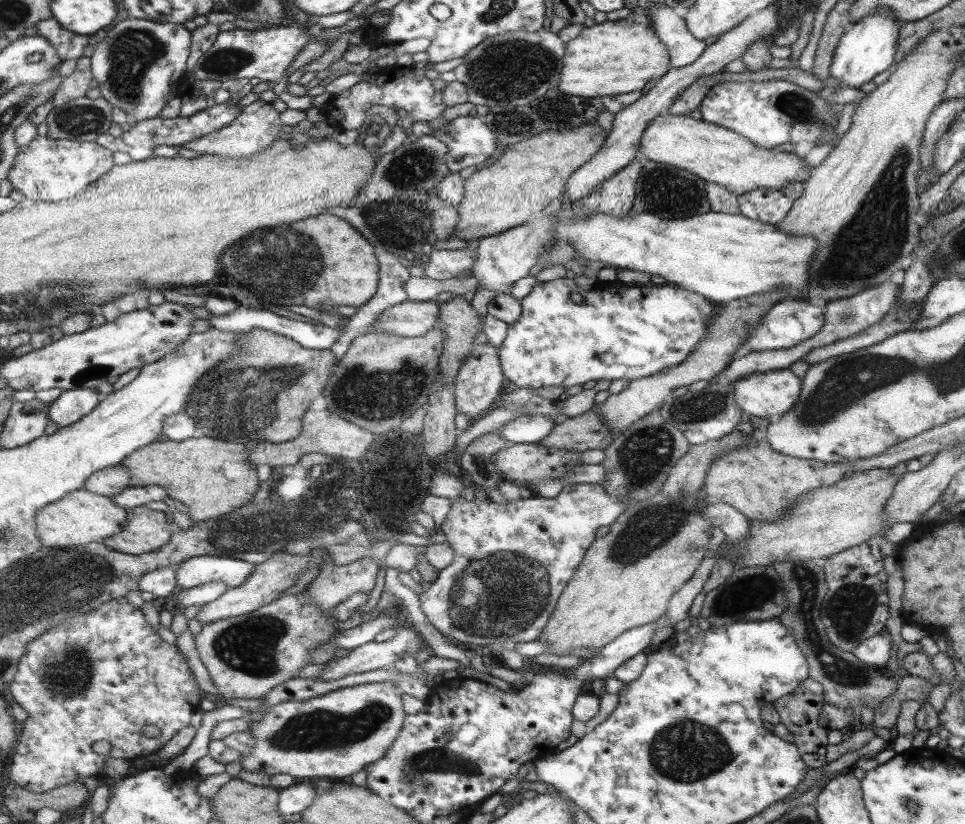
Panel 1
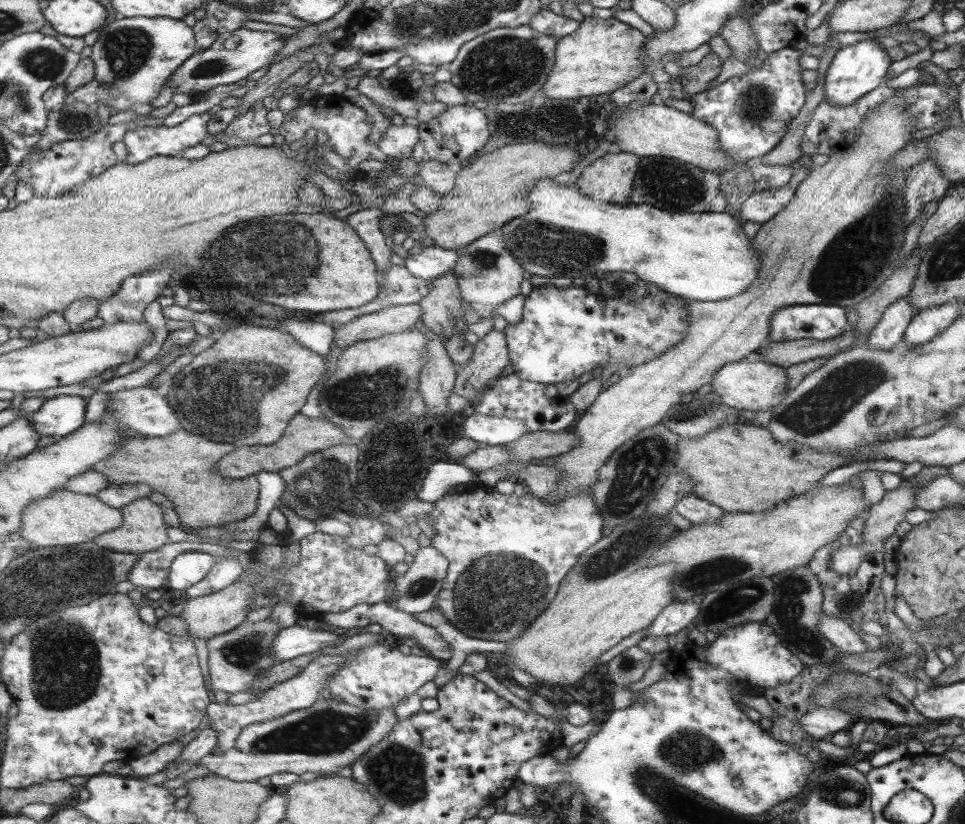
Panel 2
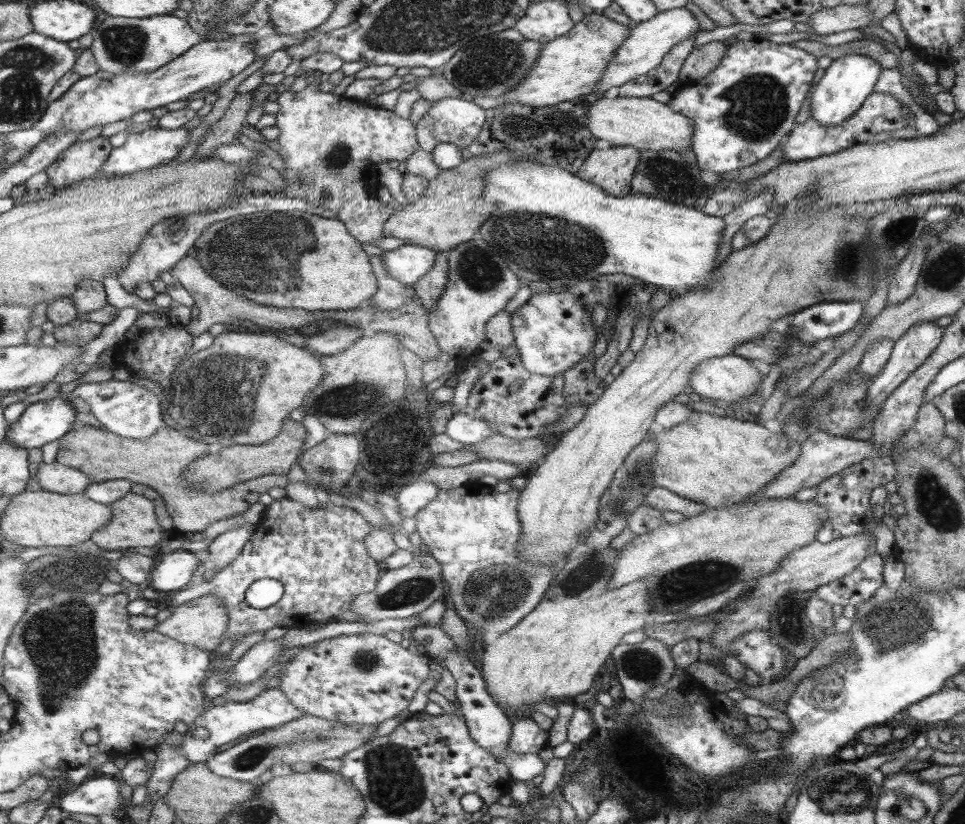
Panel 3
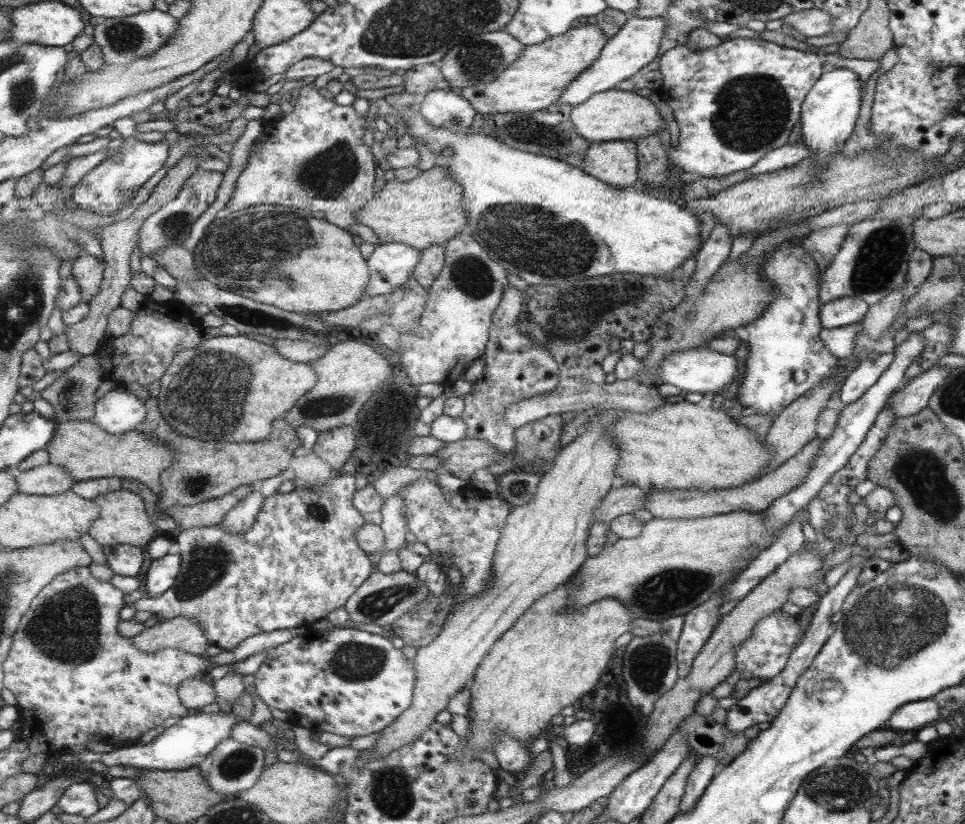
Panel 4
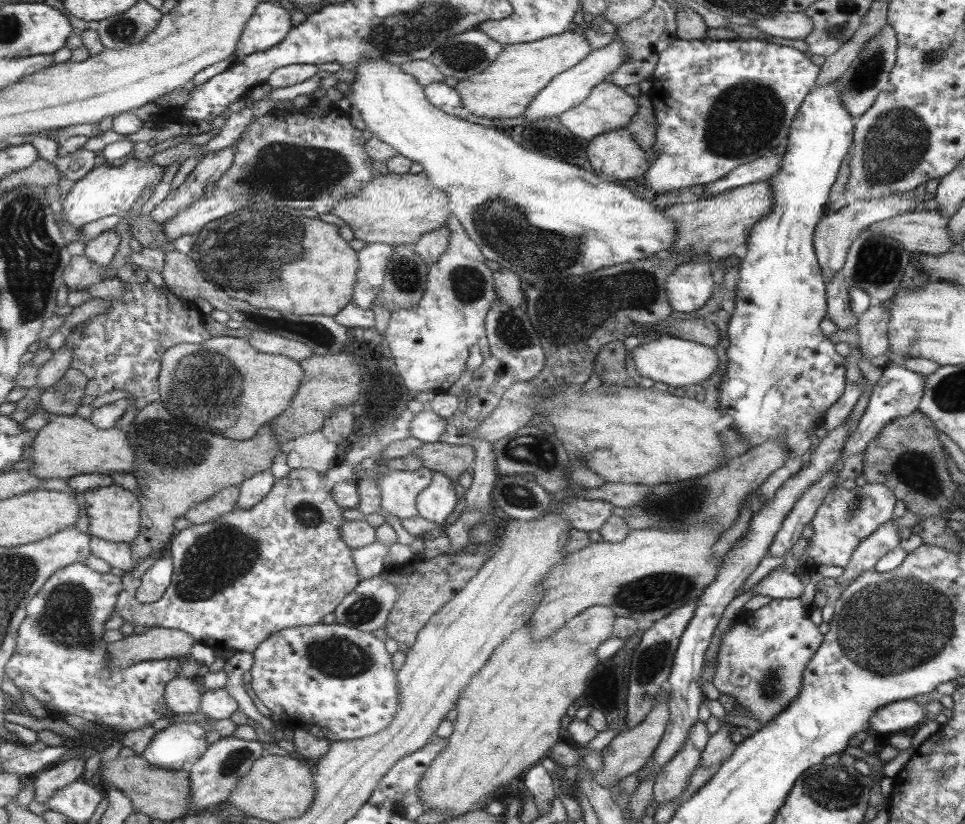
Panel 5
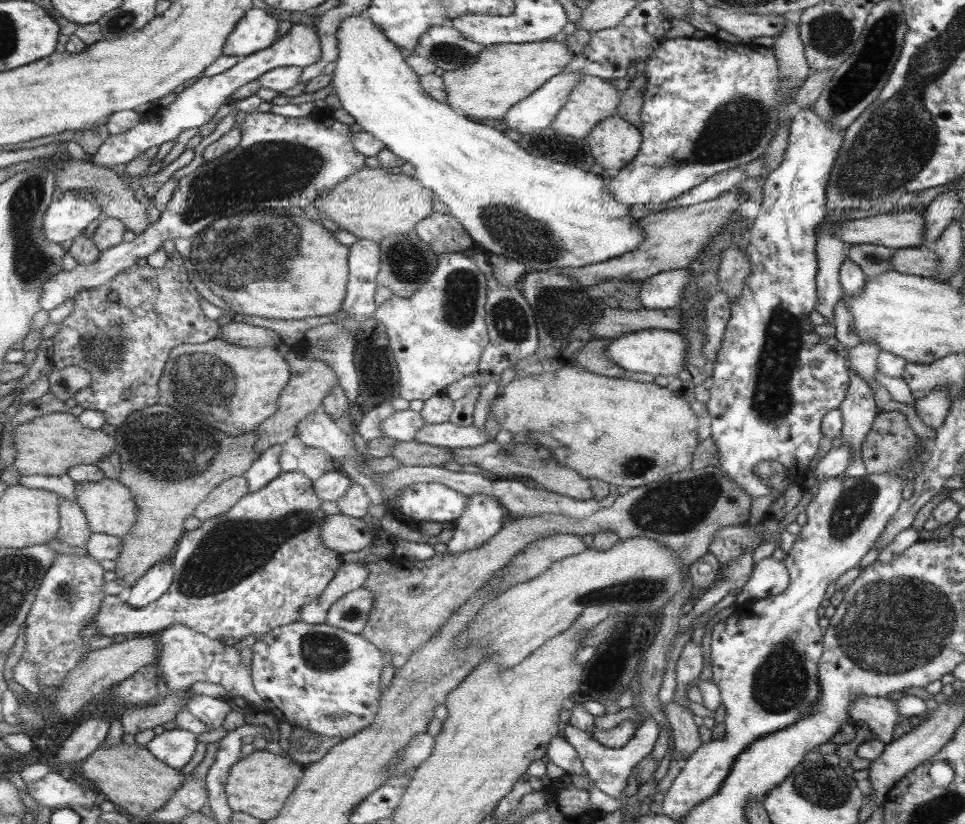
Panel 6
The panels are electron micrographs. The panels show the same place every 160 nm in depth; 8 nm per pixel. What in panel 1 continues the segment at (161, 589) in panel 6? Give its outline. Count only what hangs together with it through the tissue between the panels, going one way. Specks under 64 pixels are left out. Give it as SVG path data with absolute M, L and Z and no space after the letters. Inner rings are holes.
M205 555L190 558L183 562L179 567L178 572L178 585L183 589L193 588L195 586L201 586L209 582L223 581L228 584L228 588L237 588L245 582L254 573L256 565L252 562L247 562L239 558L217 556L217 555Z

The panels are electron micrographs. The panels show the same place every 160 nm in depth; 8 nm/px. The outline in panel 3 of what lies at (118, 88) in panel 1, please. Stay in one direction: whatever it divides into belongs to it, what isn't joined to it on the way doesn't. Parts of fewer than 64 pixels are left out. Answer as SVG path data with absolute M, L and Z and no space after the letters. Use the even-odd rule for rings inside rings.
M172 15L109 18L96 27L93 38L90 49L94 52L100 70L106 71L108 75L155 72L188 53L203 40L202 36L193 30L188 19Z

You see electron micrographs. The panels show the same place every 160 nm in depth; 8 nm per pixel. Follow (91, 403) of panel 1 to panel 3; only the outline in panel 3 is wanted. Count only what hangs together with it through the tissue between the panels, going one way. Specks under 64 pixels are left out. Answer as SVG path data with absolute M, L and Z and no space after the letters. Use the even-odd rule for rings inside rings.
M65 395L28 405L23 416L10 425L7 439L17 446L41 448L60 440L78 426L76 408Z

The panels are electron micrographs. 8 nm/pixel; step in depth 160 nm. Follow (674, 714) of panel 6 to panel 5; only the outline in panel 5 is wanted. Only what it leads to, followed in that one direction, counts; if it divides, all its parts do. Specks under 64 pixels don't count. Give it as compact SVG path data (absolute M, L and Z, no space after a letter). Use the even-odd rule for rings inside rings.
M696 722L689 730L685 745L673 756L667 765L656 774L652 785L653 804L658 806L672 802L688 788L688 780L694 768L698 766L701 752L704 750L710 735L706 724Z

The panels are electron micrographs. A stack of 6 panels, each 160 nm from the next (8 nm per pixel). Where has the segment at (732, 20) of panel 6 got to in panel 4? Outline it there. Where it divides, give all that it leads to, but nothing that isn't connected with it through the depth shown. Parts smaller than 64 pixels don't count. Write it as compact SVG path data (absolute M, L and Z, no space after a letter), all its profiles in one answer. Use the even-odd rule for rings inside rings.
M813 7L789 14L781 20L783 21L783 25L792 26L796 31L807 38L828 34L832 27L831 16Z

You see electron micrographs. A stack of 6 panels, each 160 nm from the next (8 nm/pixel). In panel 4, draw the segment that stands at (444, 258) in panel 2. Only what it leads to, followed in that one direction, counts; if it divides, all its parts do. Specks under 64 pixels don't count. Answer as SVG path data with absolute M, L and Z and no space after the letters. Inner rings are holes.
M401 242L378 244L367 261L372 278L365 297L389 295L404 288L420 266L423 253Z

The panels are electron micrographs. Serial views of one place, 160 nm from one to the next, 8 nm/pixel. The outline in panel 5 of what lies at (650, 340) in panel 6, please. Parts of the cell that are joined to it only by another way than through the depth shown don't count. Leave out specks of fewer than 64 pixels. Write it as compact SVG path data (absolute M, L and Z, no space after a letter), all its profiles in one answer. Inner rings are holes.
M663 335L647 344L641 342L629 352L629 356L641 376L650 378L653 382L663 382L667 386L678 387L679 391L686 388L699 389L701 382L707 381L713 373L722 368L719 356L711 347L668 335Z

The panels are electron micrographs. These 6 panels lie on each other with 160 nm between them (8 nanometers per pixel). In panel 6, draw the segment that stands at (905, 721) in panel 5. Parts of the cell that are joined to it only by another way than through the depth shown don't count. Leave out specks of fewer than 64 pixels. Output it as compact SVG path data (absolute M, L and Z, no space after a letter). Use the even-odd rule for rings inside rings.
M855 695L852 702L848 703L851 722L857 725L866 724L875 740L885 745L891 742L895 723L900 716L889 698Z

